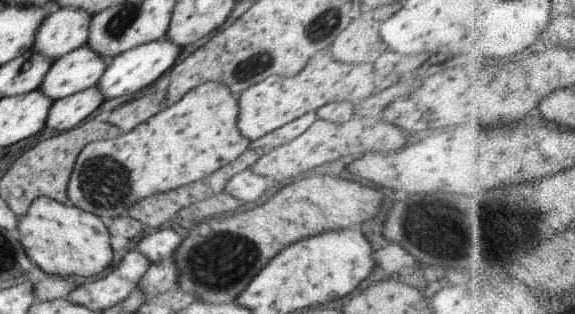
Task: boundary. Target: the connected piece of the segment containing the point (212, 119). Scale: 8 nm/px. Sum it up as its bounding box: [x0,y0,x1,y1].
[68,81,251,221]

